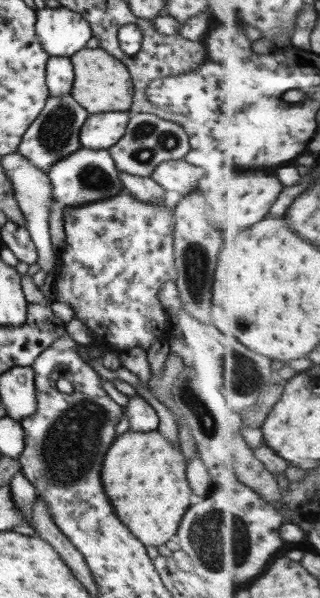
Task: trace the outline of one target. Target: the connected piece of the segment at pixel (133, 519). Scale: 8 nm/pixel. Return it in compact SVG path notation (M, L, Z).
M128 429L116 436L107 448L100 469L99 481L123 525L145 547L147 545L157 547L175 537L182 515L194 500L185 480L185 474L192 469L179 445L173 446L173 443L167 441L158 430L142 432Z

